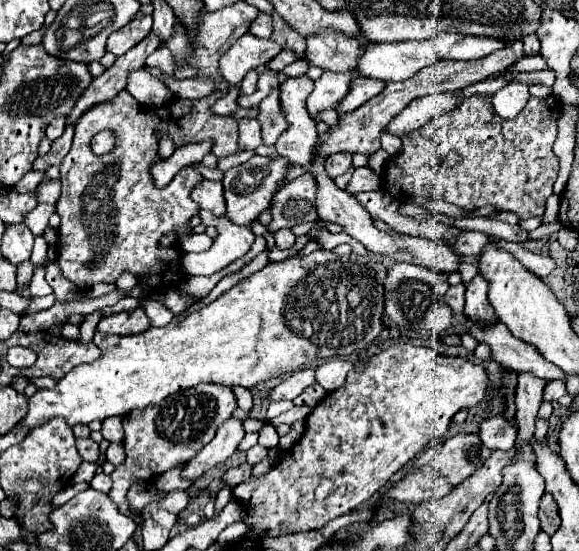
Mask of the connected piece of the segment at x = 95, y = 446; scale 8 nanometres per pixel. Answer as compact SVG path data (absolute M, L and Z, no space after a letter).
M91 437L77 439L77 449L79 449L79 455L89 463L95 463L99 457L99 443L95 443Z

